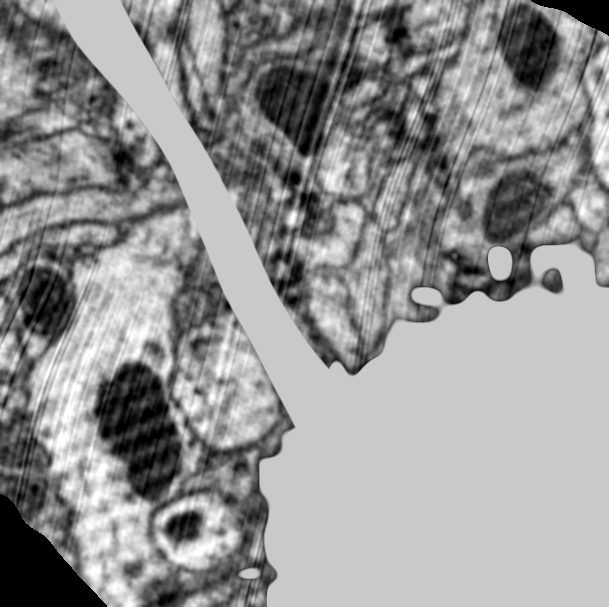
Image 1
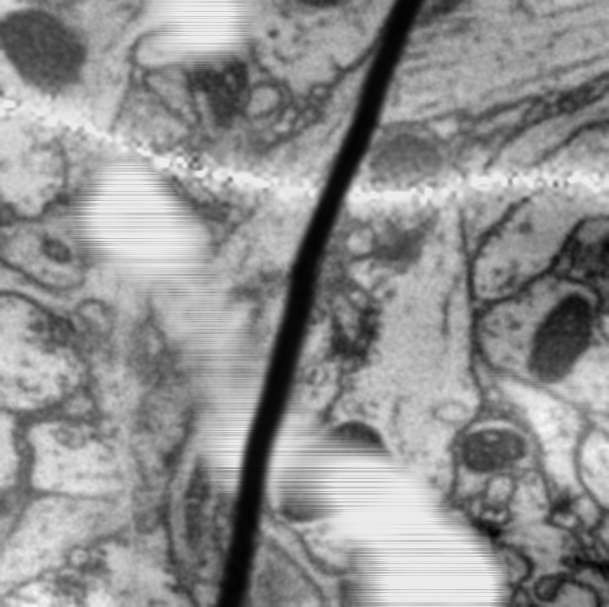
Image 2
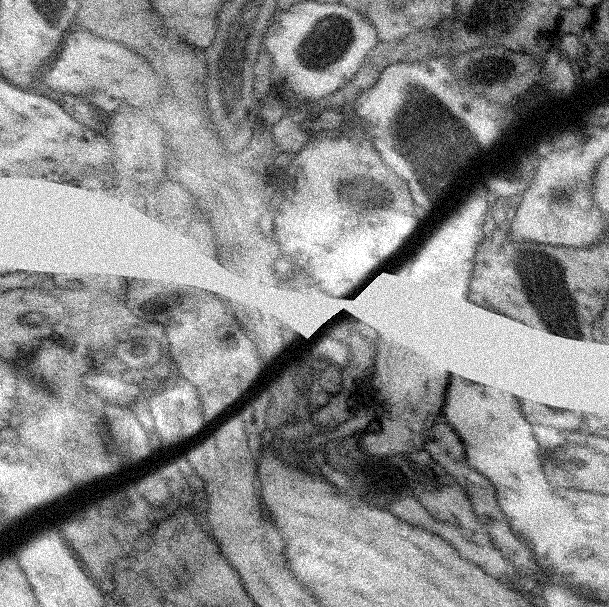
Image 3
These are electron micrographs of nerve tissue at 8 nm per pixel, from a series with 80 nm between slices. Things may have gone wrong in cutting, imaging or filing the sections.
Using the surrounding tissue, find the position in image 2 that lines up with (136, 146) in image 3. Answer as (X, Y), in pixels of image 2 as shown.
(121, 394)

